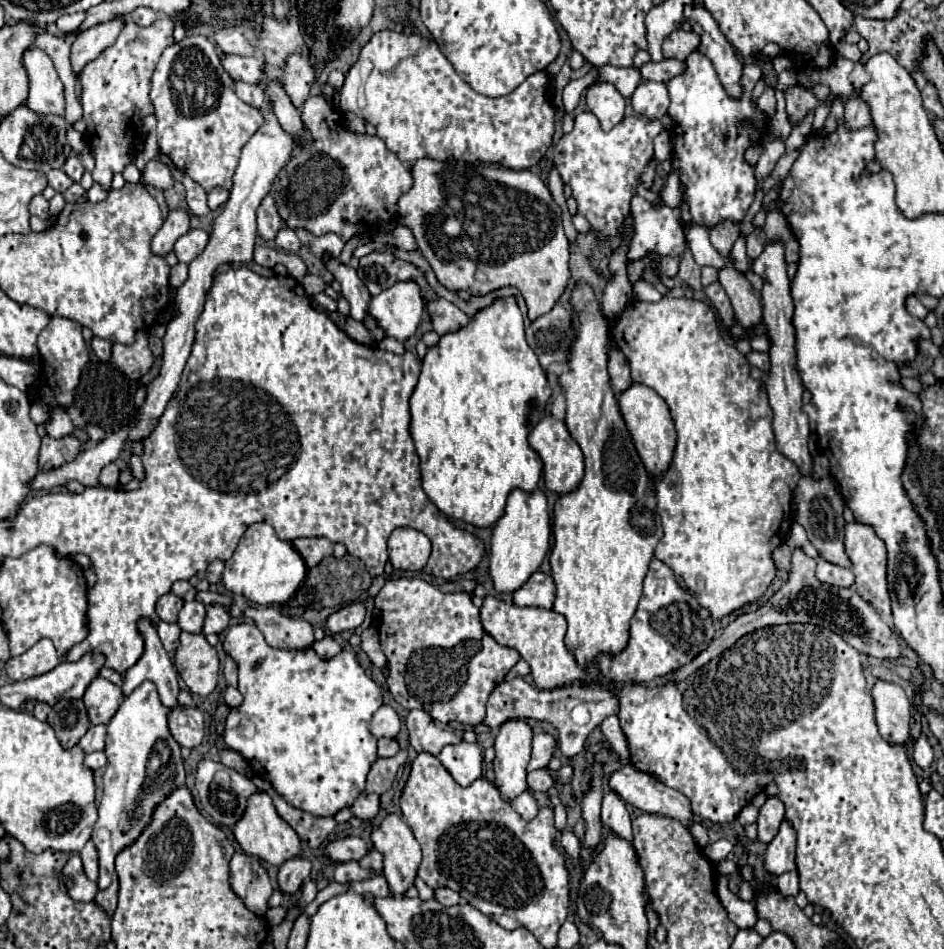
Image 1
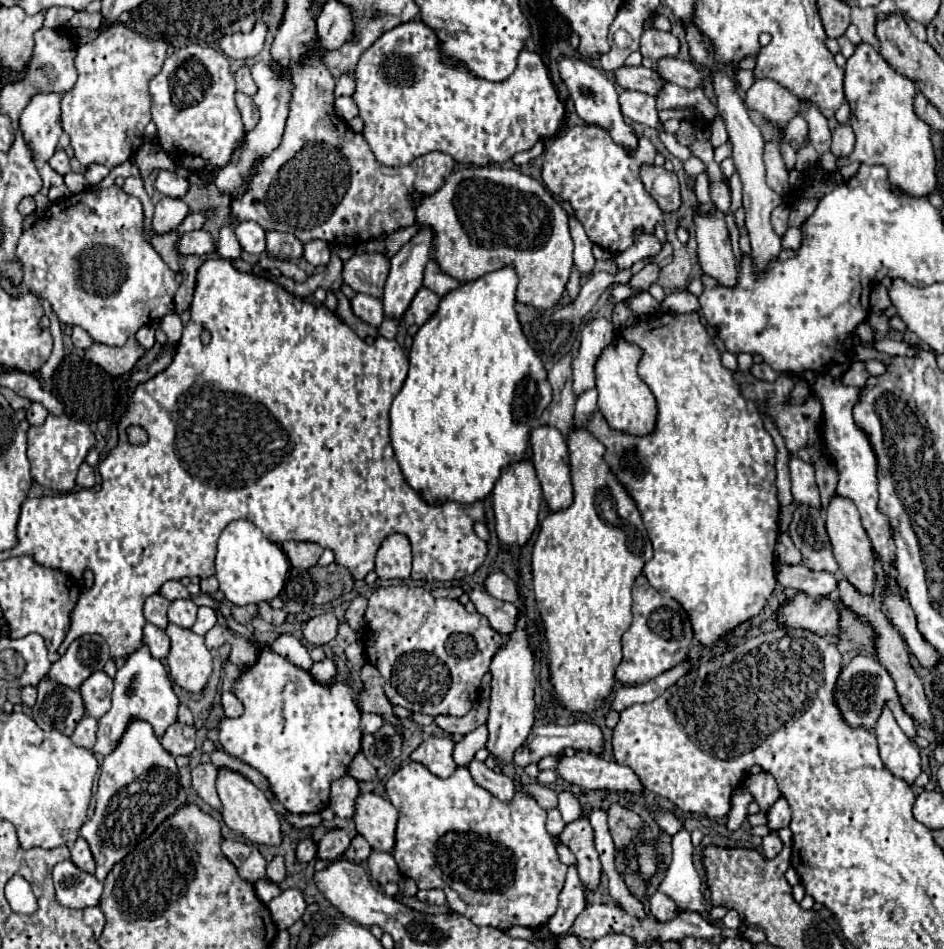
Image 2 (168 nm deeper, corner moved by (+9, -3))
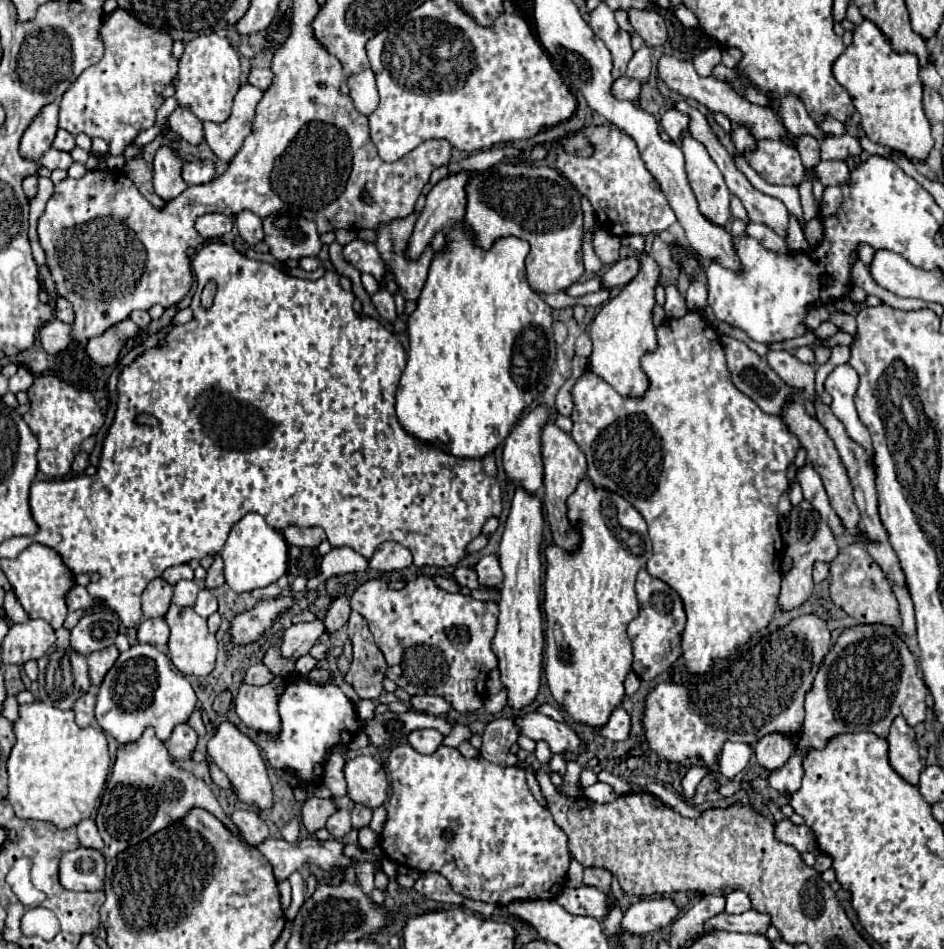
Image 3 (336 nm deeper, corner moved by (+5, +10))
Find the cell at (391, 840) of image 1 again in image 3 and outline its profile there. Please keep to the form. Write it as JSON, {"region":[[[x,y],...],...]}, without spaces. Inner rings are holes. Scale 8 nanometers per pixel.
{"region":[[[361,755],[345,765],[345,779],[349,785],[349,797],[355,803],[361,803],[375,811],[377,807],[385,805],[389,795],[389,781],[387,773],[373,757]]]}

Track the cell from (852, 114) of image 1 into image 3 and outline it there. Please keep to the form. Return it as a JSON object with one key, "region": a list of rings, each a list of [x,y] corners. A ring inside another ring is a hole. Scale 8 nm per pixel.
{"region":[[[845,133],[841,137],[827,137],[821,141],[821,159],[851,159],[857,157],[861,153],[861,145],[859,141],[851,135]]]}

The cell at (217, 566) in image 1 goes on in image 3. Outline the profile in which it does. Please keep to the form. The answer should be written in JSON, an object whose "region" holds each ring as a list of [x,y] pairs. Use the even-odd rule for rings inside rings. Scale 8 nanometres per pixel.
{"region":[[[217,555],[215,561],[213,561],[213,565],[207,569],[205,585],[207,585],[209,589],[213,589],[213,587],[221,587],[223,583],[225,583],[225,577],[223,577],[223,561],[221,561],[221,557]]]}

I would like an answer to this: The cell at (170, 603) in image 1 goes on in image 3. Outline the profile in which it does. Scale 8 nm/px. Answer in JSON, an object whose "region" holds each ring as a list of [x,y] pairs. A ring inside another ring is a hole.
{"region":[[[153,579],[143,591],[143,615],[145,617],[163,617],[171,605],[173,587],[163,579]]]}

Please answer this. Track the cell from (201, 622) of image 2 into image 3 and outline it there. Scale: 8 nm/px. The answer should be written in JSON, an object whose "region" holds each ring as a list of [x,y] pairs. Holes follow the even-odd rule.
{"region":[[[203,589],[203,591],[199,593],[193,609],[195,609],[195,613],[197,613],[199,617],[207,619],[209,615],[213,615],[213,613],[217,611],[217,597],[215,597],[209,589]]]}

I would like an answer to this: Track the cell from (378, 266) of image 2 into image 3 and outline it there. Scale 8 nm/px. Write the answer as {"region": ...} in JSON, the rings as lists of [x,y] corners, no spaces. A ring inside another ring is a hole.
{"region":[[[351,241],[349,245],[345,245],[343,249],[343,257],[347,261],[351,261],[353,265],[357,265],[357,269],[361,273],[369,273],[377,279],[377,283],[381,283],[385,279],[385,261],[381,259],[377,247],[373,243],[363,243],[363,241]]]}

